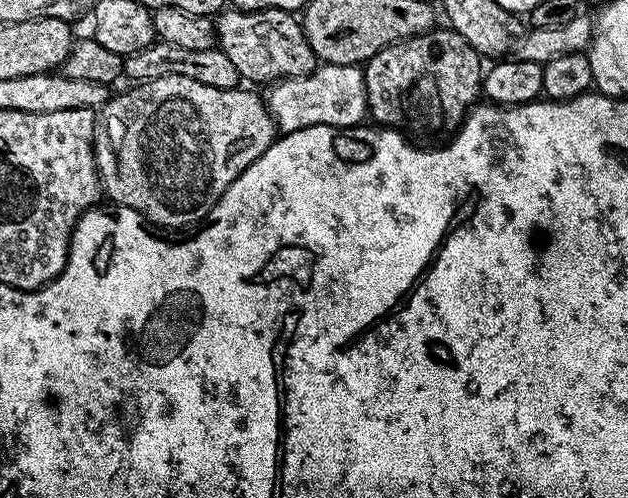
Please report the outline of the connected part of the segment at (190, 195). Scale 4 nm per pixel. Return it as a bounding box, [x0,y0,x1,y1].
[95,76,277,228]

